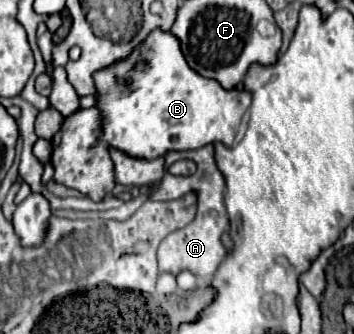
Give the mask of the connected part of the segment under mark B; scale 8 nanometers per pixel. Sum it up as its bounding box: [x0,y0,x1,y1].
[93,29,253,159]

